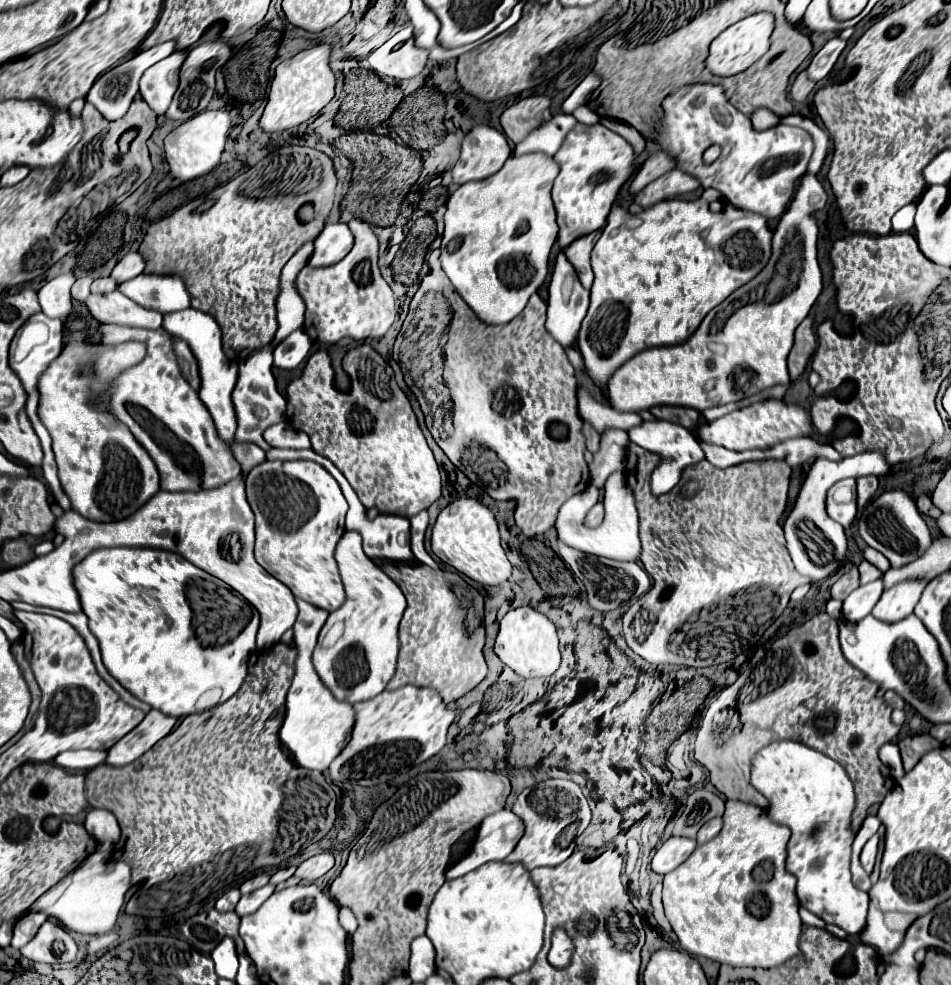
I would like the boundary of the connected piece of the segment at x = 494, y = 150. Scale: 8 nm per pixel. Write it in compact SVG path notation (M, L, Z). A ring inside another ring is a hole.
M474 126L462 140L462 154L452 168L456 184L484 180L496 174L510 156L510 146L504 134L490 126Z

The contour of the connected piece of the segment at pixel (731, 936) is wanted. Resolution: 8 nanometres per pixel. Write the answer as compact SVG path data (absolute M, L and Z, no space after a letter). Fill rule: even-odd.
M728 800L726 802L726 812L724 812L724 828L722 832L718 834L718 838L698 846L692 856L682 864L678 866L674 872L666 874L664 878L664 910L666 910L666 918L670 920L680 944L692 952L692 954L700 954L700 956L706 956L710 960L716 960L720 964L730 964L730 966L754 966L754 968L774 968L774 966L780 966L784 964L788 958L792 958L794 954L798 954L798 940L800 940L800 930L802 930L802 920L798 916L798 898L796 898L796 878L786 872L786 844L788 844L788 838L790 838L790 830L786 826L780 826L780 824L774 824L764 812L762 808L758 806L752 806L752 804L744 804L744 802L734 802L734 800Z

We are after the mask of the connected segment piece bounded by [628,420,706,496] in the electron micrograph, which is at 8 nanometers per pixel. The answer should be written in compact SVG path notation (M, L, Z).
M654 420L654 422L642 422L640 426L628 430L630 434L630 440L638 446L642 446L644 450L650 450L650 452L656 452L660 454L662 462L660 466L652 472L652 494L660 496L660 494L666 494L670 492L678 480L680 480L680 472L686 468L686 466L692 466L700 460L704 460L704 450L700 446L700 442L680 424L674 424L674 422L666 422L666 420Z

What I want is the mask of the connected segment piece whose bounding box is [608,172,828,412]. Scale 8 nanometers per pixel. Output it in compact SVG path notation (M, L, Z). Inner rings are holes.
M804 174L800 178L800 186L794 194L792 204L786 214L782 214L774 238L772 238L772 256L764 270L730 294L722 304L718 304L708 316L702 320L700 328L678 346L660 346L648 348L628 360L612 378L610 378L610 406L618 412L640 412L650 410L652 406L668 404L668 406L688 406L688 408L712 408L718 404L728 404L746 398L758 390L770 388L774 384L788 384L786 358L794 344L794 330L798 324L810 314L814 302L822 292L822 272L816 260L816 242L818 242L818 224L814 214L826 206L826 192L814 174ZM746 378L744 390L738 380Z

